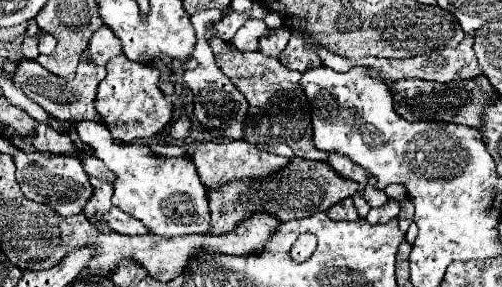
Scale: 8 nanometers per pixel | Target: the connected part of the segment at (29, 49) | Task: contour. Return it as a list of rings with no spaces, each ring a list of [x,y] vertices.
[[[38,31],[38,35],[34,37],[24,37],[22,41],[22,53],[28,59],[36,59],[38,57],[38,39],[44,35],[44,31]]]

